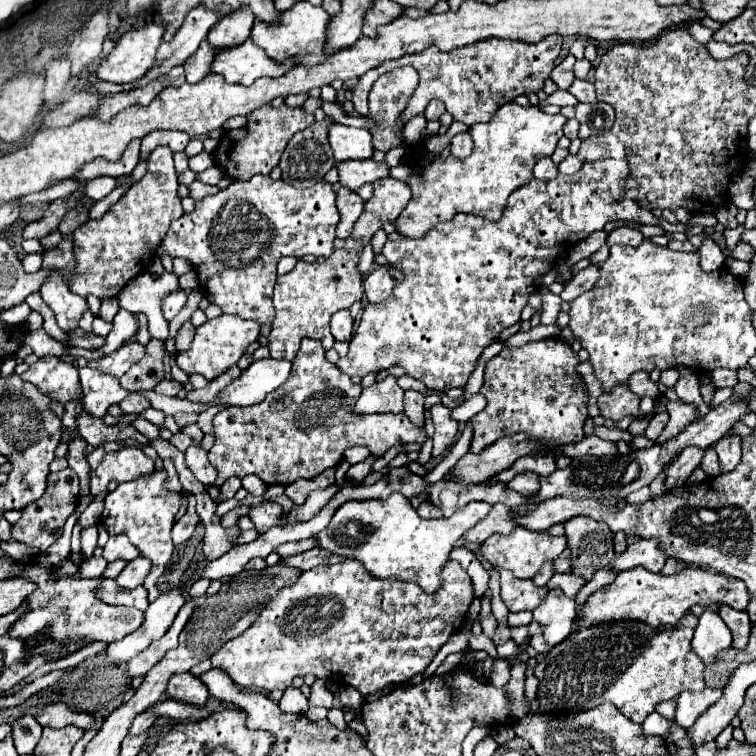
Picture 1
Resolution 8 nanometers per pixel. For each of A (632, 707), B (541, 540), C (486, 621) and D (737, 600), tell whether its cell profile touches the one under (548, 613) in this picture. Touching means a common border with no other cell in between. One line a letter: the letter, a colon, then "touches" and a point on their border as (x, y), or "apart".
A: touches (561, 640)
B: apart
C: apart
D: touches (574, 619)

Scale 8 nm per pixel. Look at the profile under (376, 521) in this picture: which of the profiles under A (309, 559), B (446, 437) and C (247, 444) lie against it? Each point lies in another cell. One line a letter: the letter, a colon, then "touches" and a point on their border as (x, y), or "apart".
A: touches (323, 550)
B: apart
C: apart

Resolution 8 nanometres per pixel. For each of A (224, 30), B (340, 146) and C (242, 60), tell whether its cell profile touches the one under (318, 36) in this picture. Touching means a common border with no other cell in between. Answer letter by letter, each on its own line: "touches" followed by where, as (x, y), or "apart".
A: touches (251, 28)
B: apart
C: touches (269, 56)

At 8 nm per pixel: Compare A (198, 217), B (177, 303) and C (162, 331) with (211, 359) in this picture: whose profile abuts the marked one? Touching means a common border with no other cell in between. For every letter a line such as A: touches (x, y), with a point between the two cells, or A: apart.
A: touches (243, 318)
B: apart
C: apart

